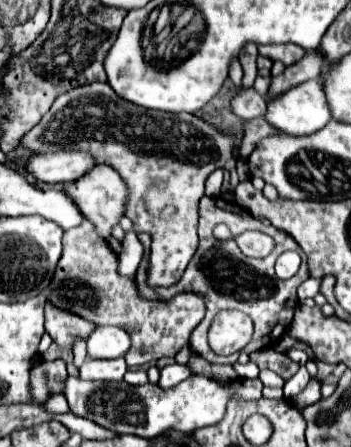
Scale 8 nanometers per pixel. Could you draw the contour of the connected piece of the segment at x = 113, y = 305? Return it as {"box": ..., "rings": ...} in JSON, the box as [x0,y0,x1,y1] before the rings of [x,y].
{"box":[48,221,204,367],"rings":[[[82,221],[78,227],[72,227],[64,233],[64,253],[62,253],[62,259],[56,267],[52,285],[48,287],[48,301],[54,303],[56,307],[68,309],[68,311],[92,321],[94,325],[122,327],[132,339],[132,345],[124,355],[124,359],[130,367],[144,365],[144,363],[154,363],[160,357],[174,357],[182,347],[188,345],[188,337],[190,337],[192,329],[202,321],[204,301],[200,297],[196,297],[194,293],[178,293],[168,303],[164,303],[164,301],[146,301],[136,293],[134,279],[120,277],[118,271],[116,271],[116,265],[118,265],[118,259],[116,259],[116,255],[112,255],[108,243],[102,237],[96,237],[96,231],[92,229],[90,221]]]}

